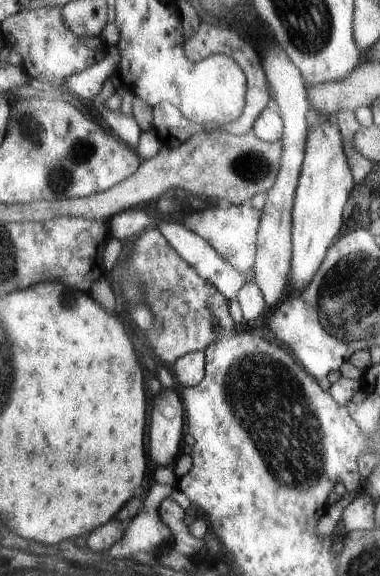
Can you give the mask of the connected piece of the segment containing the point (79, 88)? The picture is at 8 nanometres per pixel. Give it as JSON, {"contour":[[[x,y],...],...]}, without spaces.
{"contour":[[[109,46],[109,52],[107,56],[103,58],[103,62],[79,72],[79,74],[73,74],[73,76],[67,76],[63,80],[63,86],[65,90],[71,90],[75,92],[77,96],[81,98],[87,98],[87,100],[93,100],[97,94],[101,94],[105,82],[119,72],[119,60],[121,60],[121,52],[117,46]]]}

